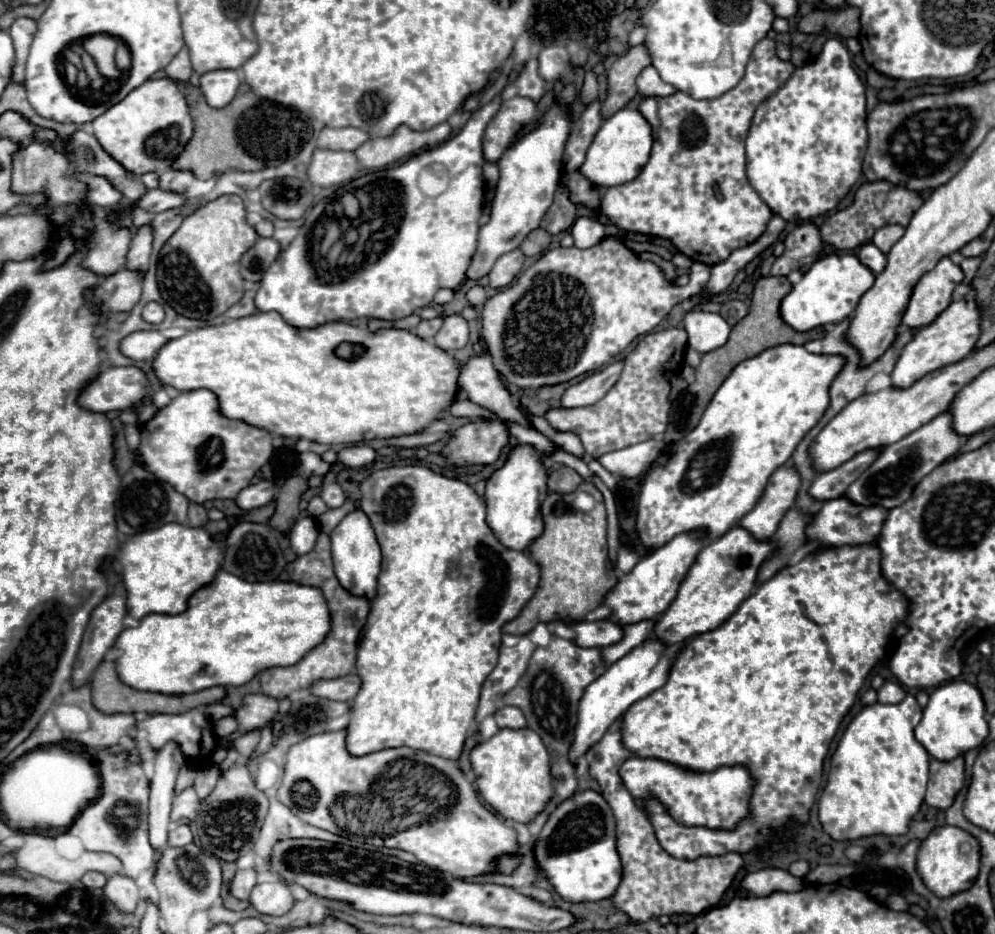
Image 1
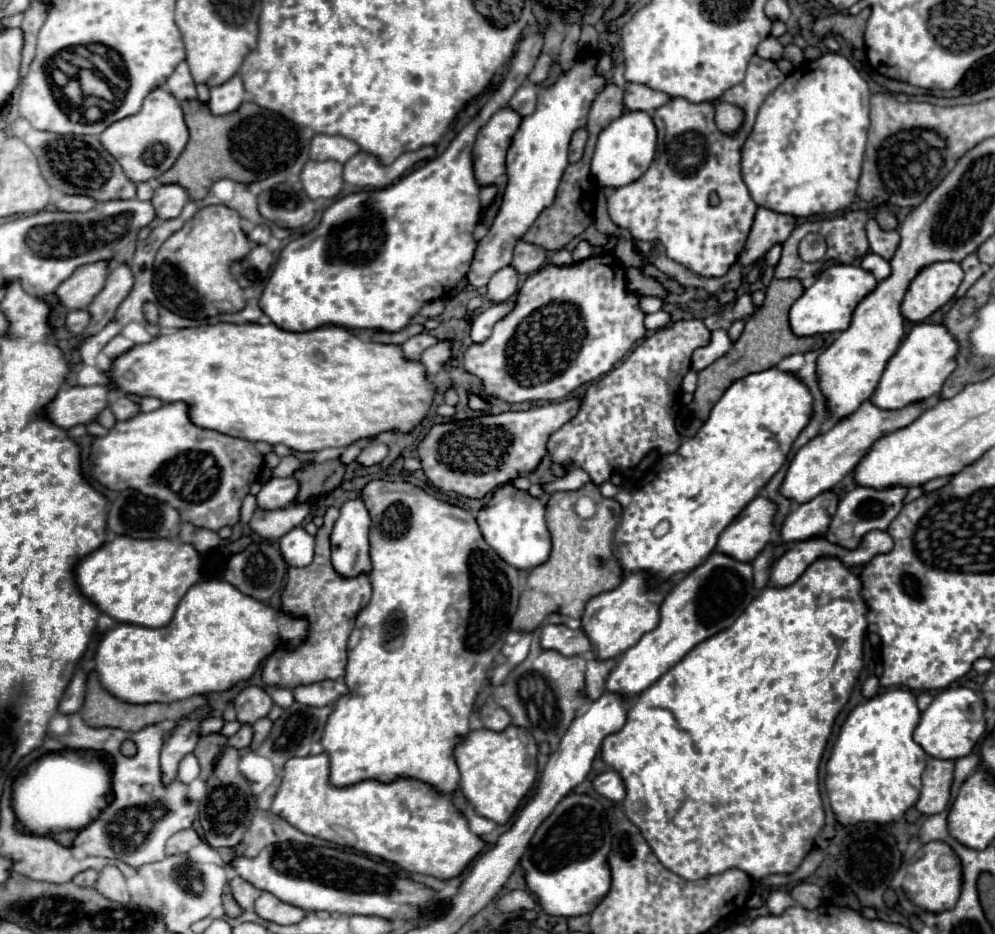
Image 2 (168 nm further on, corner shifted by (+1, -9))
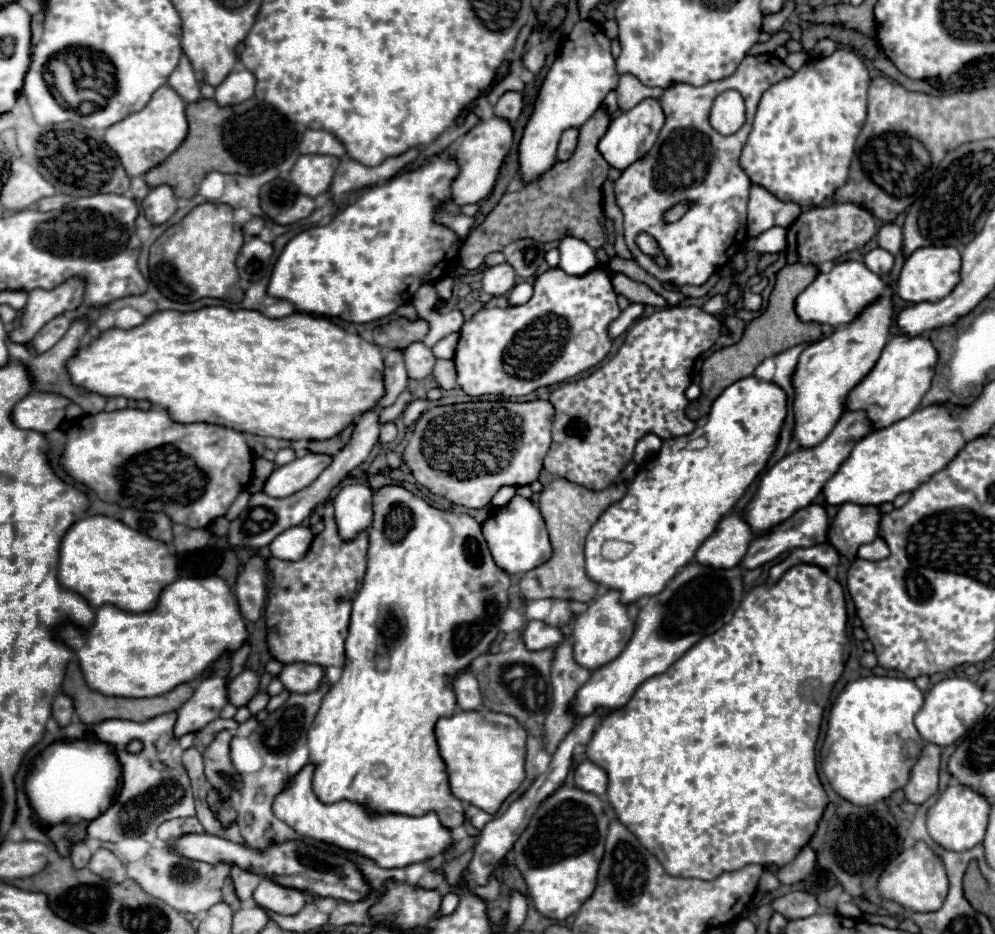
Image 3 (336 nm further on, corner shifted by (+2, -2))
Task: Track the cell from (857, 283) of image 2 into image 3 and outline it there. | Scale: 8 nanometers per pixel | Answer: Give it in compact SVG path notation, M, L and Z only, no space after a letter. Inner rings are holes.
M847 260L837 264L831 272L819 274L797 298L795 310L801 320L817 322L817 324L831 324L843 326L853 322L869 304L879 300L885 292L885 282L871 272L863 262Z

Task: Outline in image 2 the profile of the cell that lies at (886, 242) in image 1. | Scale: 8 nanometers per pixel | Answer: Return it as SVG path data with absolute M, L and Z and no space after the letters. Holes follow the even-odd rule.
M874 219L868 221L866 231L868 231L868 241L870 241L870 251L890 261L900 243L898 231L882 231Z

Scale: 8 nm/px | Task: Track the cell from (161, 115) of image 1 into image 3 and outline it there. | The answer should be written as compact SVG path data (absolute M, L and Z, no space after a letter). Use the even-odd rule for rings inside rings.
M161 86L141 112L135 112L105 130L105 142L117 152L129 176L143 176L147 170L161 164L179 148L185 136L187 136L185 100L169 86Z

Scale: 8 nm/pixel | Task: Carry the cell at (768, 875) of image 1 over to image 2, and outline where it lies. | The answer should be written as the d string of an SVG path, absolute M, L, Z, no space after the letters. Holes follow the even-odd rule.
M774 889L774 891L770 891L768 897L766 897L766 907L768 907L768 911L774 913L774 915L782 913L786 907L792 907L792 905L794 905L794 899L792 899L784 889Z

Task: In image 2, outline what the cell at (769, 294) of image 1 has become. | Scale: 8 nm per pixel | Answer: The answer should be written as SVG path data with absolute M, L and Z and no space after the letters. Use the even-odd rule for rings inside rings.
M774 279L768 289L766 289L766 297L764 297L764 305L756 309L756 313L746 321L746 327L740 335L740 339L732 345L732 349L716 359L712 365L708 365L706 369L698 371L698 387L694 391L694 399L688 405L688 409L684 413L680 413L680 417L676 419L676 429L680 433L682 439L694 437L696 431L702 427L702 423L708 419L710 409L714 407L714 403L722 397L722 393L740 377L746 377L750 373L756 371L764 371L768 367L778 365L784 357L794 355L794 353L808 353L812 349L820 349L824 339L820 335L816 337L798 337L790 331L788 325L788 309L792 307L792 303L802 295L802 285L798 279ZM764 319L764 323L760 321ZM692 409L692 411L690 411Z

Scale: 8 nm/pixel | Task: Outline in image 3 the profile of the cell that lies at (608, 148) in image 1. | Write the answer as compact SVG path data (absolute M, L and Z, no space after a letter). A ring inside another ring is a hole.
M647 98L647 100L639 102L635 108L631 108L629 112L621 112L619 116L615 116L611 120L607 134L599 142L599 152L613 168L625 170L627 166L631 166L635 160L639 160L641 156L645 156L649 152L649 148L655 144L663 124L665 124L665 114L663 114L659 100Z

